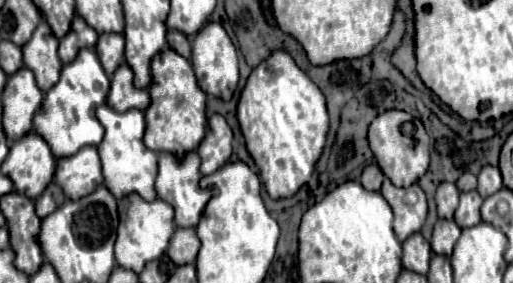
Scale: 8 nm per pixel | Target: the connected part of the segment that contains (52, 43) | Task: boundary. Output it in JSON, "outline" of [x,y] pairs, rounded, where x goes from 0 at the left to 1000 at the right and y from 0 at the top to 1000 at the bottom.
{"outline":[[[80,74],[64,110],[64,131],[41,166],[49,173],[49,237],[68,258],[68,286],[80,322],[99,314],[115,286],[123,223],[111,194],[111,159],[115,138],[103,131],[96,88]]]}

